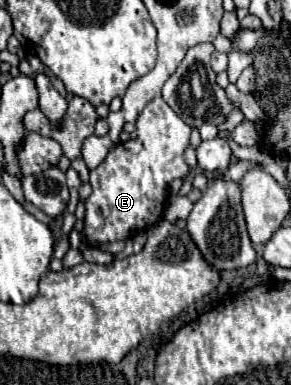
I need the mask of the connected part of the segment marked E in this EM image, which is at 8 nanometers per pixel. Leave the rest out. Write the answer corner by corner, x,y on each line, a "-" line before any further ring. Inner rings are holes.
158,96
146,104
136,120
136,140
120,142
108,152
102,164
90,170
92,194
85,201
84,236
91,245
108,244
114,240
128,240
128,236
140,232
146,226
156,224
164,216
168,184
174,178
186,178
190,166
184,160
184,150
190,146
192,128

